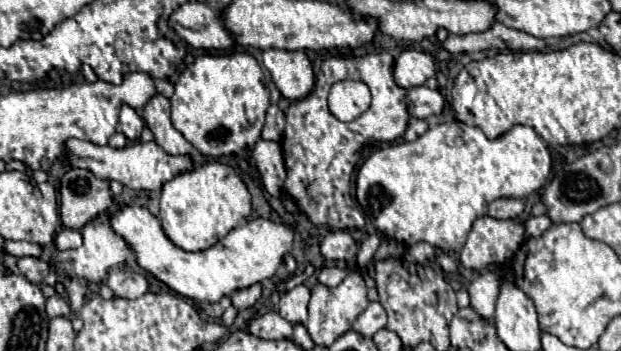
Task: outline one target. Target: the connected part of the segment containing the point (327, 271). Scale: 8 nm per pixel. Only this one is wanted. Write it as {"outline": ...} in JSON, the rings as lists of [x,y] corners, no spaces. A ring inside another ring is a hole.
{"outline":[[[323,267],[321,271],[319,271],[319,283],[323,283],[323,285],[329,285],[329,287],[337,287],[343,279],[345,279],[345,275],[347,275],[347,271],[345,269],[341,269],[341,267]]]}

